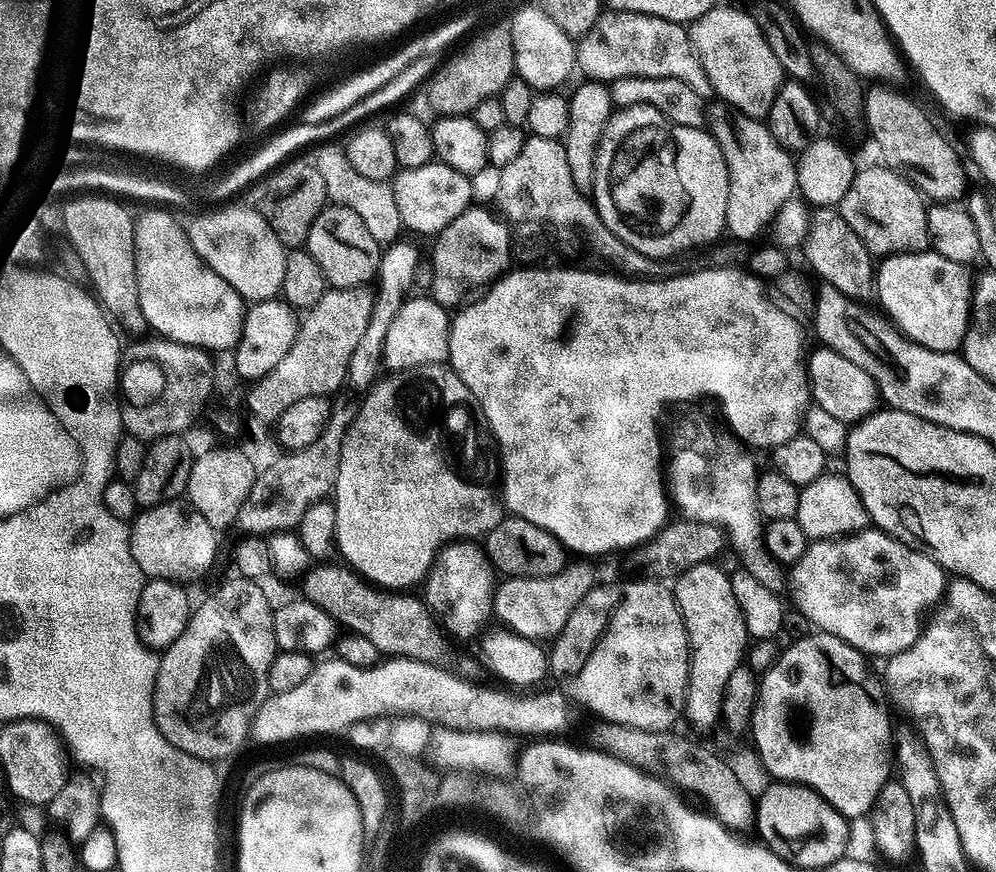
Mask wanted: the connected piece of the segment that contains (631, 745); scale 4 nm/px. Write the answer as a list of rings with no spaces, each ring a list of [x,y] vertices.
[[[597,723],[592,732],[591,747],[607,756],[621,760],[637,768],[639,772],[663,778],[677,789],[685,788],[693,792],[698,799],[704,800],[703,807],[726,829],[737,834],[744,834],[747,828],[753,827],[756,819],[754,797],[738,782],[734,770],[723,755],[715,756],[708,748],[687,740],[684,736],[675,736],[675,731],[651,732],[627,728],[621,724]]]

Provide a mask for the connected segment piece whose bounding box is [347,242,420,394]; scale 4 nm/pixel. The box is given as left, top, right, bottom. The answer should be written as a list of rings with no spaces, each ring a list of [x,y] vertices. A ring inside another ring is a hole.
[[[404,243],[389,244],[383,249],[378,273],[378,285],[380,284],[380,286],[377,285],[374,290],[376,302],[370,318],[370,326],[366,326],[366,334],[362,334],[358,347],[354,349],[354,354],[350,354],[347,383],[353,384],[360,391],[360,394],[367,393],[377,377],[381,375],[386,330],[390,330],[390,322],[394,322],[394,314],[398,314],[406,297],[413,291],[413,289],[411,290],[412,279],[416,276],[416,267],[420,264],[420,256],[416,253],[414,245]]]

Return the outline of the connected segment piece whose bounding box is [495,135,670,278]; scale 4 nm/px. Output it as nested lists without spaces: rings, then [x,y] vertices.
[[[529,135],[522,146],[522,154],[514,158],[505,168],[499,169],[500,185],[496,188],[496,204],[499,215],[505,221],[513,219],[546,219],[559,221],[563,225],[574,226],[586,236],[586,245],[593,248],[609,269],[628,278],[664,278],[669,275],[669,266],[663,260],[652,260],[644,256],[634,246],[622,242],[602,222],[596,213],[595,203],[585,193],[574,186],[570,178],[570,166],[566,162],[566,150],[560,140]]]

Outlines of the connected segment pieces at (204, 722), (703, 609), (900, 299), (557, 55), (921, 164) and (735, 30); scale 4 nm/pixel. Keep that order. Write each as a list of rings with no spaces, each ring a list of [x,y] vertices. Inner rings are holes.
[[[235,578],[236,580],[228,580],[213,596],[208,596],[200,604],[200,609],[193,611],[188,617],[188,624],[182,630],[182,634],[170,645],[169,648],[163,649],[162,655],[159,657],[160,669],[156,675],[156,685],[154,686],[154,694],[152,695],[152,716],[156,719],[156,725],[161,735],[164,736],[166,742],[173,745],[178,750],[182,750],[186,754],[190,754],[199,760],[209,762],[217,762],[216,760],[224,760],[240,743],[249,737],[252,720],[256,716],[256,711],[264,705],[270,693],[268,691],[268,675],[270,674],[270,662],[274,662],[277,654],[276,639],[274,638],[274,626],[272,625],[272,613],[274,604],[268,601],[266,593],[260,589],[261,585],[254,580],[245,580],[243,578]]]
[[[709,562],[699,564],[682,575],[675,577],[674,595],[676,605],[682,614],[682,622],[686,626],[688,635],[688,695],[686,697],[686,720],[696,728],[712,728],[722,716],[724,703],[724,687],[734,674],[734,670],[746,656],[746,649],[750,644],[750,637],[746,630],[746,622],[742,622],[742,610],[738,610],[738,601],[734,599],[732,577],[719,568],[719,563]]]
[[[925,250],[923,252],[902,252],[898,256],[885,256],[879,261],[878,267],[874,272],[874,296],[880,299],[882,307],[888,311],[890,319],[896,323],[895,327],[904,335],[909,336],[914,342],[926,346],[926,350],[935,352],[956,352],[964,343],[964,335],[968,329],[968,321],[972,315],[972,294],[974,291],[974,276],[968,273],[969,269],[958,262],[950,262],[950,258],[942,258],[942,254]]]
[[[520,6],[510,16],[510,27],[516,59],[515,75],[521,76],[533,90],[556,90],[561,87],[559,84],[567,82],[572,68],[574,72],[577,67],[576,44],[554,18],[544,13],[539,6]]]
[[[884,86],[869,88],[863,97],[862,120],[868,123],[867,135],[882,148],[883,163],[907,178],[929,201],[937,204],[963,201],[960,199],[968,188],[968,176],[951,142],[936,132],[931,118],[906,97],[887,92]]]
[[[723,6],[711,8],[691,21],[688,37],[713,93],[741,116],[767,117],[786,77],[784,67],[774,58],[774,50],[770,50],[751,11]]]

